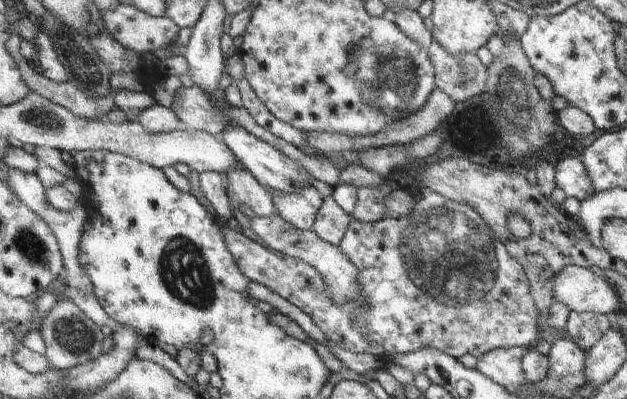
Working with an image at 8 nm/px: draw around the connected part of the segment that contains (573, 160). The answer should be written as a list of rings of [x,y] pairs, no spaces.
[[[566,157],[558,161],[553,167],[555,187],[561,188],[565,196],[573,196],[582,201],[593,196],[593,186],[589,180],[589,174],[577,157]]]

